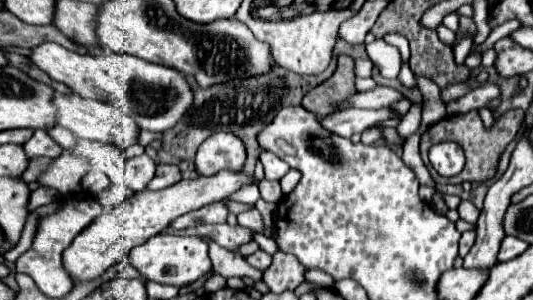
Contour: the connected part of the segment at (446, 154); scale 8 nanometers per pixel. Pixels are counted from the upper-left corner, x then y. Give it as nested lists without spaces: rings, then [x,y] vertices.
[[[441,142],[431,146],[429,162],[441,176],[455,176],[465,166],[463,148],[455,142]]]

